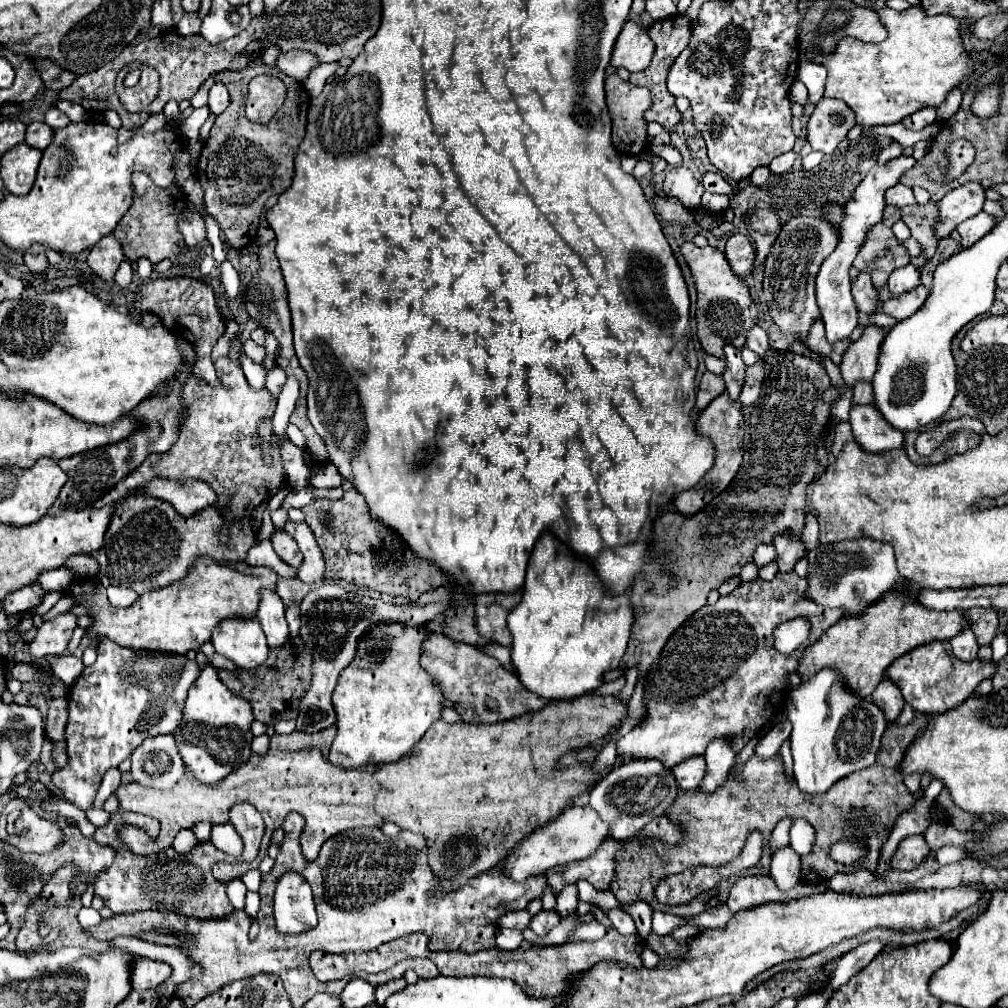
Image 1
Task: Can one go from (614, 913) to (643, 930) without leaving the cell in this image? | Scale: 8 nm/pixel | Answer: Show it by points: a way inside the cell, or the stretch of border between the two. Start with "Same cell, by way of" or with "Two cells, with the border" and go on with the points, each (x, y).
Two cells, with the border (620, 908), (623, 912), (625, 912), (625, 914), (628, 914), (633, 919), (633, 922), (635, 922), (635, 926), (637, 927), (637, 935)

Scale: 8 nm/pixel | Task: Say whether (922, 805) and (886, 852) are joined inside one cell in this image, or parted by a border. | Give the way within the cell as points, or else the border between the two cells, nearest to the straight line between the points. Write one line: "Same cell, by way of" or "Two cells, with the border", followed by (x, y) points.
Same cell, by way of (903, 826)

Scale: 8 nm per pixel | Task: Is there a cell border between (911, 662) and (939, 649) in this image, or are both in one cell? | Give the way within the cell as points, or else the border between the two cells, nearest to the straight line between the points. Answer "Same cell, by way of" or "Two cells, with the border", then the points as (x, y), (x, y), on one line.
Same cell, by way of (923, 654)

